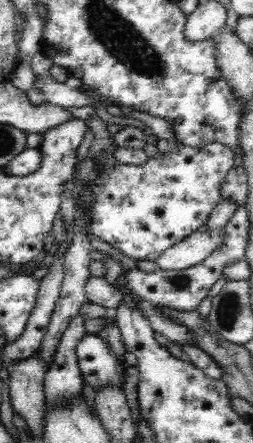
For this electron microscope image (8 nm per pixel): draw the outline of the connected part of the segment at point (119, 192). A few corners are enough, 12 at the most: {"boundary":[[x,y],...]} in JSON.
{"boundary":[[213,142],[93,180],[93,235],[155,261],[208,220],[235,152]]}

